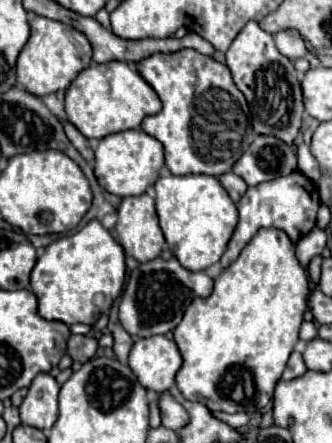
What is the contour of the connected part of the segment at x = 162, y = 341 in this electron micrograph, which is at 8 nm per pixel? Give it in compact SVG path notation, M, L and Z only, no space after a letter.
M154 335L134 341L128 365L144 389L152 389L154 393L162 395L176 385L182 355L172 339Z

